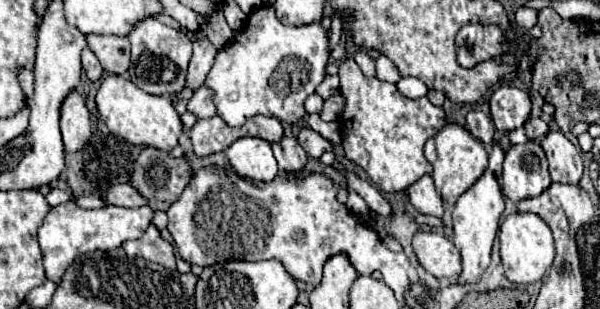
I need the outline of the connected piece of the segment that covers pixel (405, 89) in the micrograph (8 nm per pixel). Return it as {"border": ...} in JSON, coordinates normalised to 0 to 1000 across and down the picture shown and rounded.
{"border":[[[672,249],[658,269],[665,282],[665,301],[678,320],[695,320],[695,314],[705,314],[712,307],[712,282],[705,262],[692,256],[692,249]]]}

